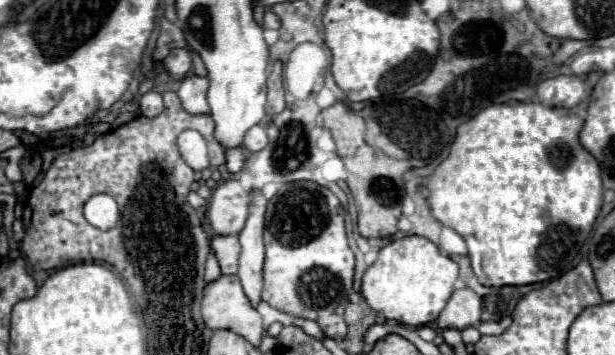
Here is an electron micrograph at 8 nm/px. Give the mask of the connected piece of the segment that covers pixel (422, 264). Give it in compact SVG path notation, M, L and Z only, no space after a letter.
M405 236L405 238L393 240L385 248L381 248L375 264L371 264L363 274L361 294L367 300L367 304L375 312L385 316L387 320L399 320L409 326L425 326L425 324L435 322L439 318L441 310L445 308L447 300L451 298L451 294L455 290L457 272L459 272L459 266L449 256L441 254L439 248L431 240L427 240L423 236Z

